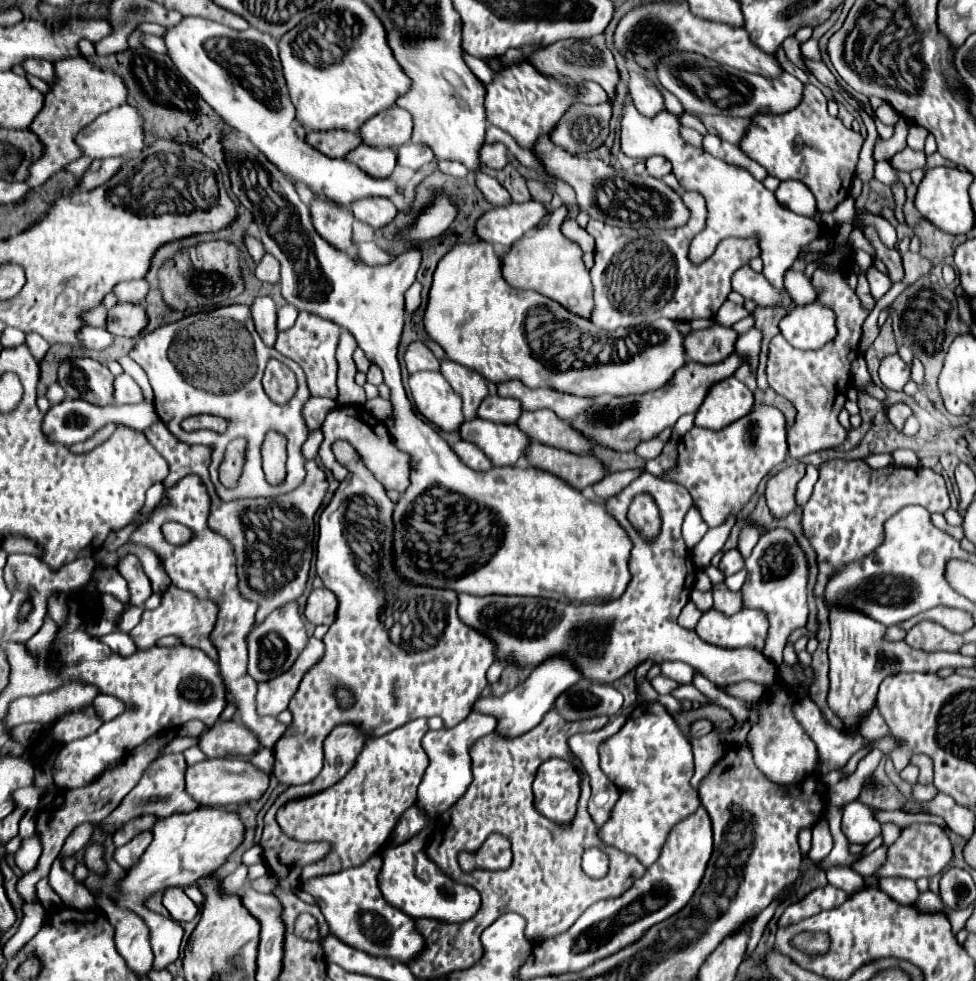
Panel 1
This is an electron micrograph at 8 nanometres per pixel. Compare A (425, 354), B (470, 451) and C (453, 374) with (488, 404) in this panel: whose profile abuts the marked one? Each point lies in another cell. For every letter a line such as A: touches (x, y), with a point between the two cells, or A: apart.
A: apart
B: apart
C: touches (480, 404)

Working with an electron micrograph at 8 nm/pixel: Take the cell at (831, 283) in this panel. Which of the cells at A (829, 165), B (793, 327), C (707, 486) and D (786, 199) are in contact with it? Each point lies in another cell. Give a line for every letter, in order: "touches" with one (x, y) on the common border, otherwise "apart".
A: apart
B: touches (825, 343)
C: touches (786, 441)
D: apart

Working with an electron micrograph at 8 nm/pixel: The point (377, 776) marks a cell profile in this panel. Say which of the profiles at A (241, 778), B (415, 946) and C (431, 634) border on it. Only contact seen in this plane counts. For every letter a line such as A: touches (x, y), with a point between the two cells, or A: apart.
A: apart
B: touches (342, 870)
C: touches (397, 727)

